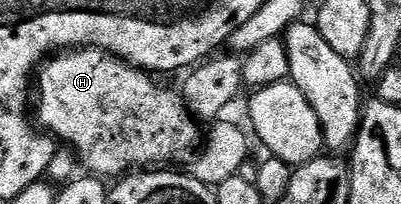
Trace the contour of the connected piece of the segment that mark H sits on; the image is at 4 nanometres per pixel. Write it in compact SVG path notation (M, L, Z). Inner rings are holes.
M94 47L63 51L50 60L37 73L38 124L70 149L78 164L87 168L84 170L88 174L100 179L119 179L144 167L167 167L170 161L186 162L200 148L200 122L191 116L191 110L187 108L182 96L176 90L174 93L167 85L158 85L155 82L158 80L152 74L128 65L114 53L106 53Z

